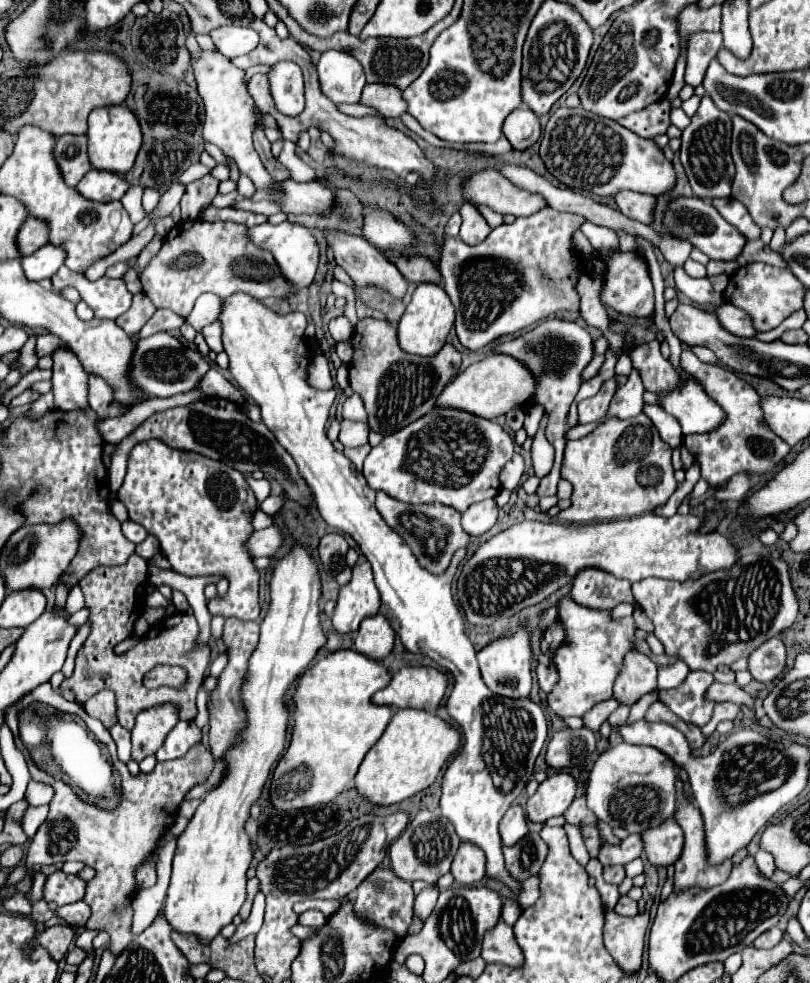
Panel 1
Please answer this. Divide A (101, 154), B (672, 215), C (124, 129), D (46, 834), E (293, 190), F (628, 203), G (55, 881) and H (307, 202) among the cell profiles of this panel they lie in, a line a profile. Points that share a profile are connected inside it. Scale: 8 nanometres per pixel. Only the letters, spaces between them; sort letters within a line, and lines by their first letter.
A C
B
D
E H
F
G

